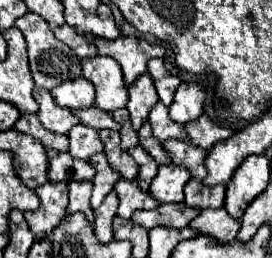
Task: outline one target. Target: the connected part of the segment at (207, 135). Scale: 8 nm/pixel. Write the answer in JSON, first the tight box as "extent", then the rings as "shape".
{"extent":[186,114,232,150],"shape":[[[202,114],[198,120],[186,124],[186,132],[188,132],[188,142],[192,146],[204,148],[204,150],[210,150],[216,142],[222,142],[232,136],[230,128],[212,124],[206,114]]]}

